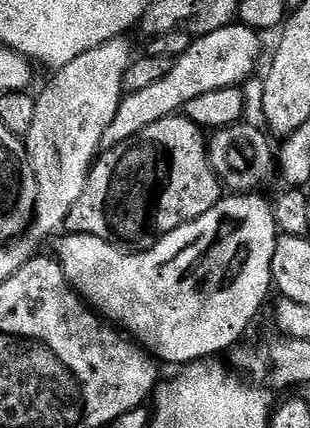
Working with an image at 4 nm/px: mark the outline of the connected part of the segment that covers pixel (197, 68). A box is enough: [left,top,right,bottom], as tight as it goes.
[103,21,262,148]

